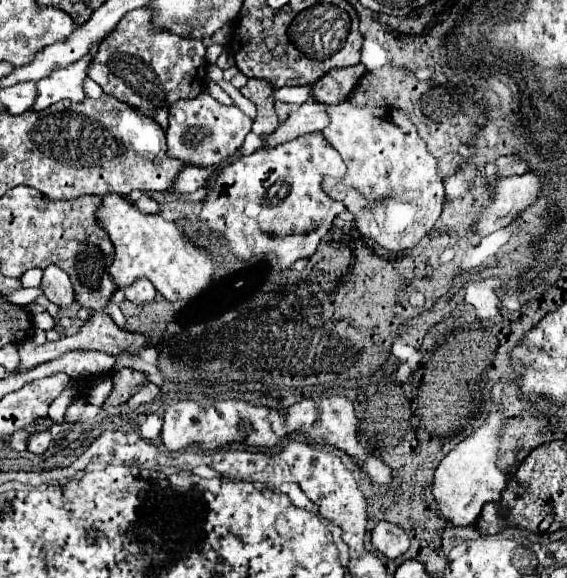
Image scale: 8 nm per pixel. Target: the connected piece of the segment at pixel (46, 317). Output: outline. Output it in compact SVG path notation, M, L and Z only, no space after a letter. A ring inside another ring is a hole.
M42 312L42 314L34 314L34 326L36 328L42 328L42 330L52 330L56 326L56 320L48 314L48 312Z

